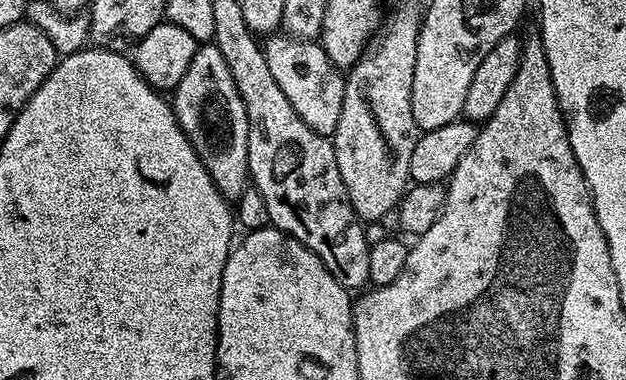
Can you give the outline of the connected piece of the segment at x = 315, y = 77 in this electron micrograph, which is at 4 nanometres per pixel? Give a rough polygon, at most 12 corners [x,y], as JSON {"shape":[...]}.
{"shape":[[270,35],[268,71],[292,111],[333,138],[346,78],[317,40]]}

